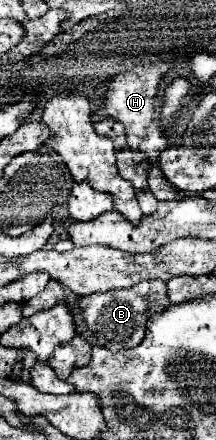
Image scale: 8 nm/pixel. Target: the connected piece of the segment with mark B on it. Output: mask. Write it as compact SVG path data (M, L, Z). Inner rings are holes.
M144 280L132 288L120 288L120 290L82 296L78 298L78 306L88 330L96 336L98 344L112 352L118 352L118 350L138 346L144 340L148 318L154 312L168 308L170 302L166 296L166 284L162 280Z

